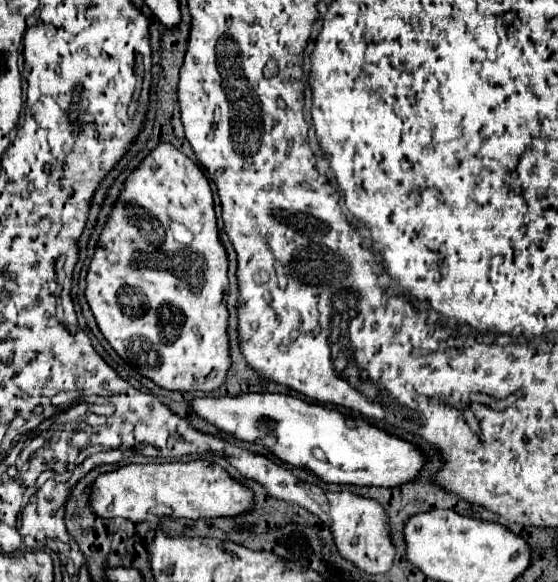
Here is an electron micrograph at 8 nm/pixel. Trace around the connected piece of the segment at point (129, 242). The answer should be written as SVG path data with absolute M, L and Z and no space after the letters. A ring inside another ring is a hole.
M157 143L157 147L145 155L139 167L129 173L99 235L85 281L85 299L103 337L119 353L119 357L131 363L141 375L171 391L209 393L221 387L225 381L225 371L231 365L227 345L227 307L223 303L223 293L229 285L227 253L217 235L213 195L207 177L171 143ZM173 263L187 263L185 279L181 267L179 275L169 271L173 269L169 265Z

